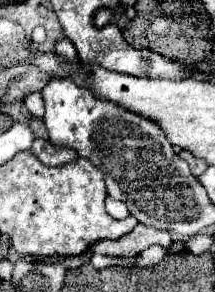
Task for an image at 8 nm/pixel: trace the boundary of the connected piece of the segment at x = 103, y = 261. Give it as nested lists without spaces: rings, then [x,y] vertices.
[[[96,254],[91,257],[90,263],[97,269],[108,268],[113,266],[130,267],[130,261],[120,259],[120,257],[110,257]]]

